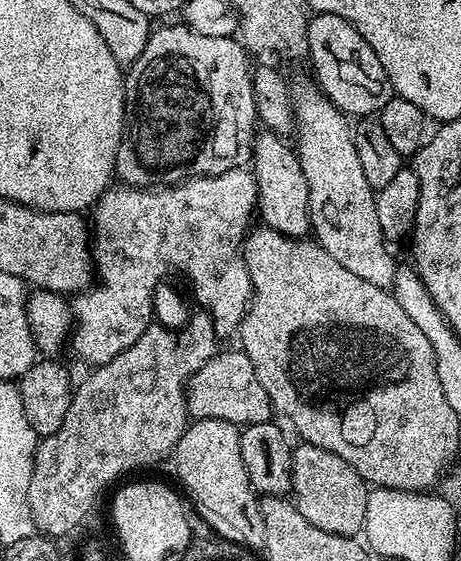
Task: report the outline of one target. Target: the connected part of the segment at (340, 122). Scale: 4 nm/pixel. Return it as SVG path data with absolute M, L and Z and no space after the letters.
M318 83L303 84L293 96L295 106L294 131L299 132L297 155L301 170L305 170L305 182L309 186L309 210L311 232L325 250L329 250L345 270L373 282L373 286L390 289L395 282L397 263L391 257L388 241L381 234L377 223L375 192L365 182L361 170L361 158L357 158L357 146L350 119L330 100Z

